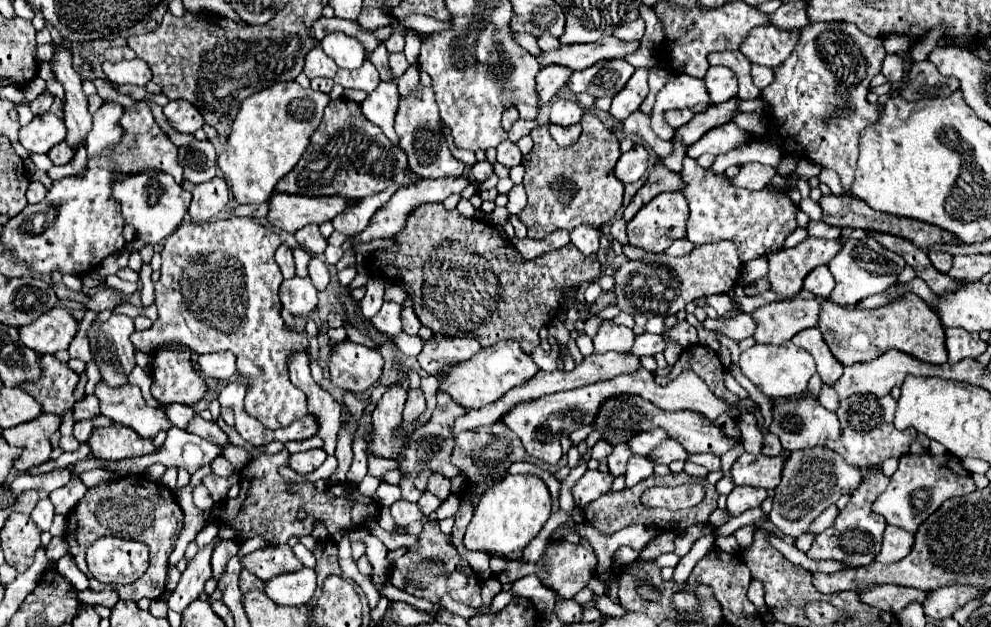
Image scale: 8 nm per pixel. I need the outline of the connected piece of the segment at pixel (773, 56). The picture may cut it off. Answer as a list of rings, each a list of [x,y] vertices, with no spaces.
[[[764,25],[764,27],[754,27],[746,41],[742,43],[740,51],[758,65],[766,67],[776,67],[786,57],[790,57],[796,41],[798,41],[798,31],[784,31],[778,29],[776,25]]]

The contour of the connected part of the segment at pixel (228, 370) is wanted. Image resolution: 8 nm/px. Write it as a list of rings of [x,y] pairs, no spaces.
[[[230,351],[202,355],[202,357],[198,357],[198,367],[204,377],[232,379],[236,373],[236,357]]]

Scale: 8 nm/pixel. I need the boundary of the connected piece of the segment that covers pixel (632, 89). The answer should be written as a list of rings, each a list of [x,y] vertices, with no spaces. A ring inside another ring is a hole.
[[[640,67],[634,71],[634,75],[626,83],[626,87],[612,99],[610,115],[618,121],[626,119],[630,113],[640,109],[646,95],[648,95],[648,69]]]

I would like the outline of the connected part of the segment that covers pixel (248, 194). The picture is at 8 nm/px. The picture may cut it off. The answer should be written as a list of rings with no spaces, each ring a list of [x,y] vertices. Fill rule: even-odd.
[[[296,81],[286,83],[274,83],[272,87],[258,91],[250,95],[246,101],[242,101],[238,117],[232,123],[232,133],[224,145],[224,151],[218,157],[218,167],[224,173],[224,179],[230,185],[230,191],[238,203],[264,203],[274,193],[276,183],[288,175],[294,165],[300,161],[302,153],[310,145],[310,137],[314,129],[322,121],[322,111],[330,103],[330,97],[326,93],[304,89]]]

